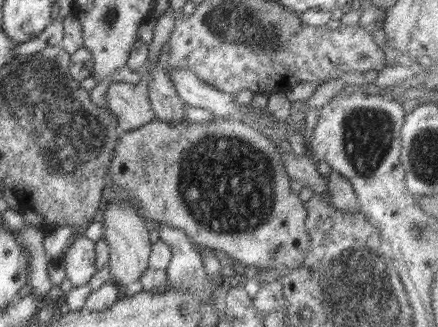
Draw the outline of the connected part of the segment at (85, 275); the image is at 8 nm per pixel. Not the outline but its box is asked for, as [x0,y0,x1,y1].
[62,236,96,287]

